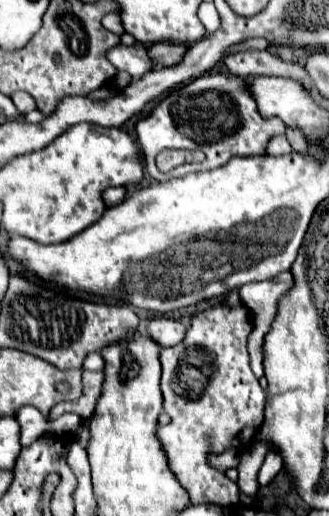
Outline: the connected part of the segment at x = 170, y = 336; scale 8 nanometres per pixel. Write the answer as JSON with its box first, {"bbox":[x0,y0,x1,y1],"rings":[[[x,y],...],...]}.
{"bbox":[146,317,186,347],"rings":[[[156,317],[146,325],[146,333],[162,347],[172,347],[186,337],[186,327],[176,321],[176,319],[166,319],[166,317]]]}

